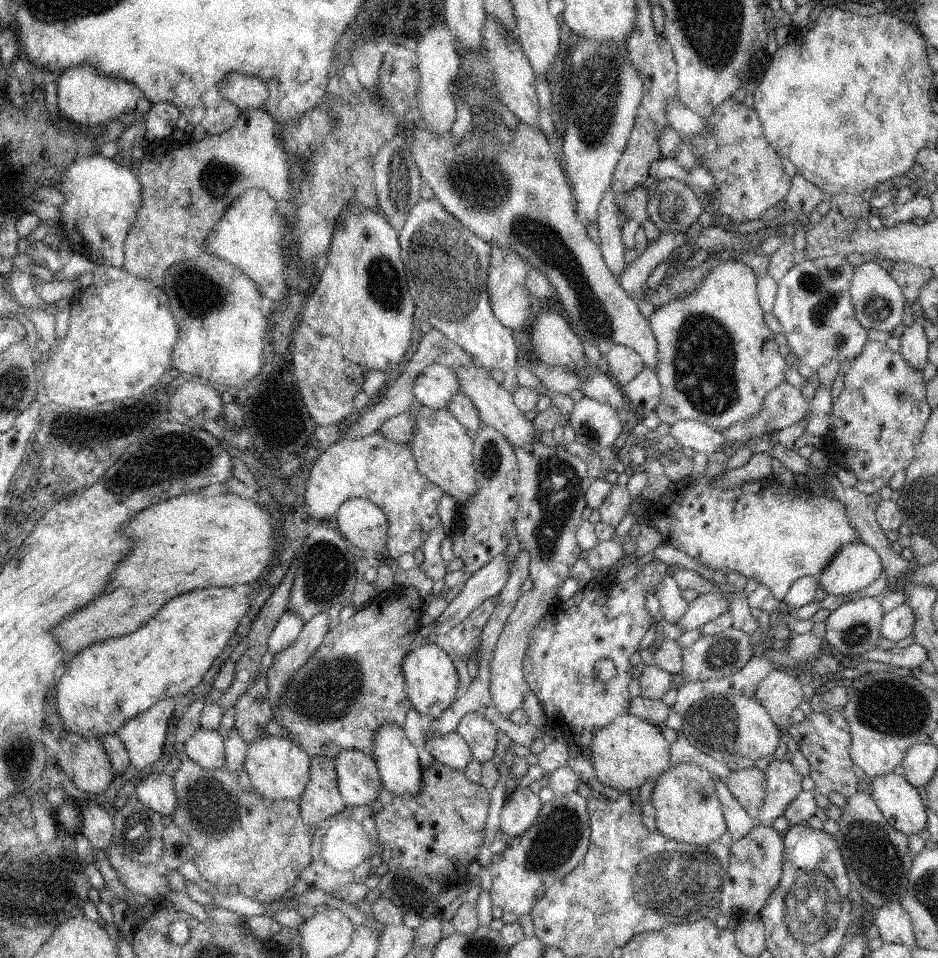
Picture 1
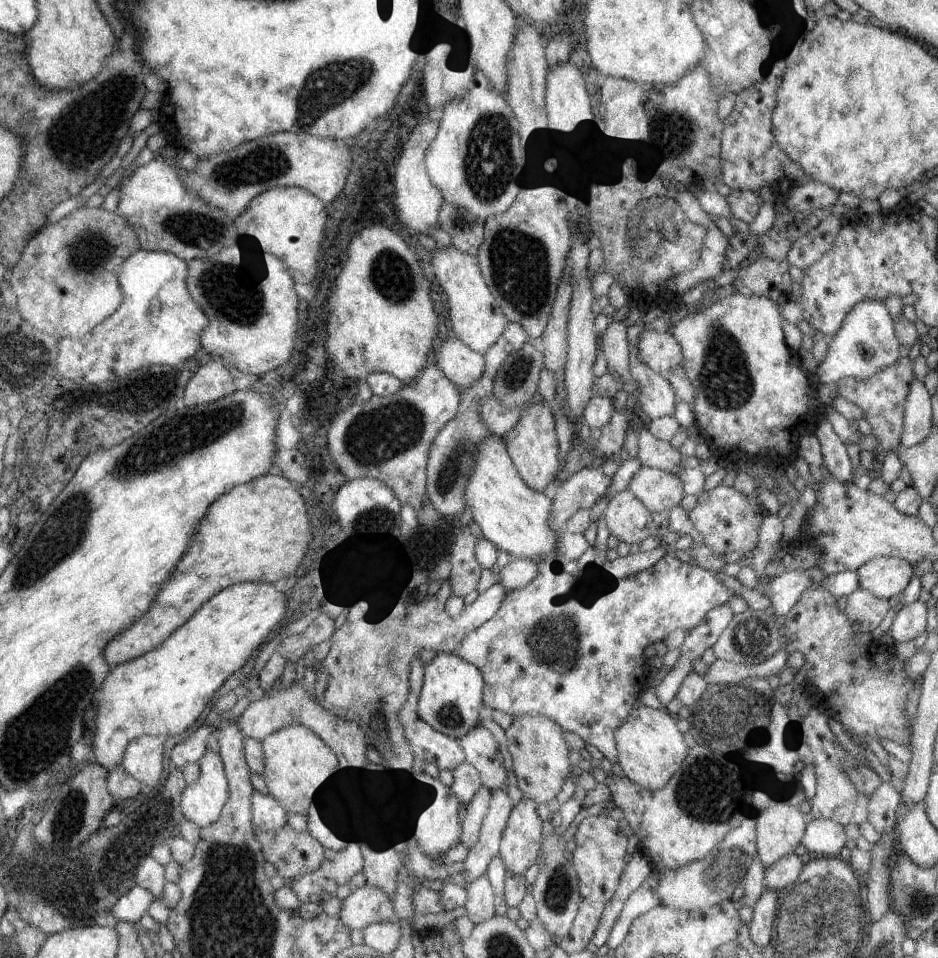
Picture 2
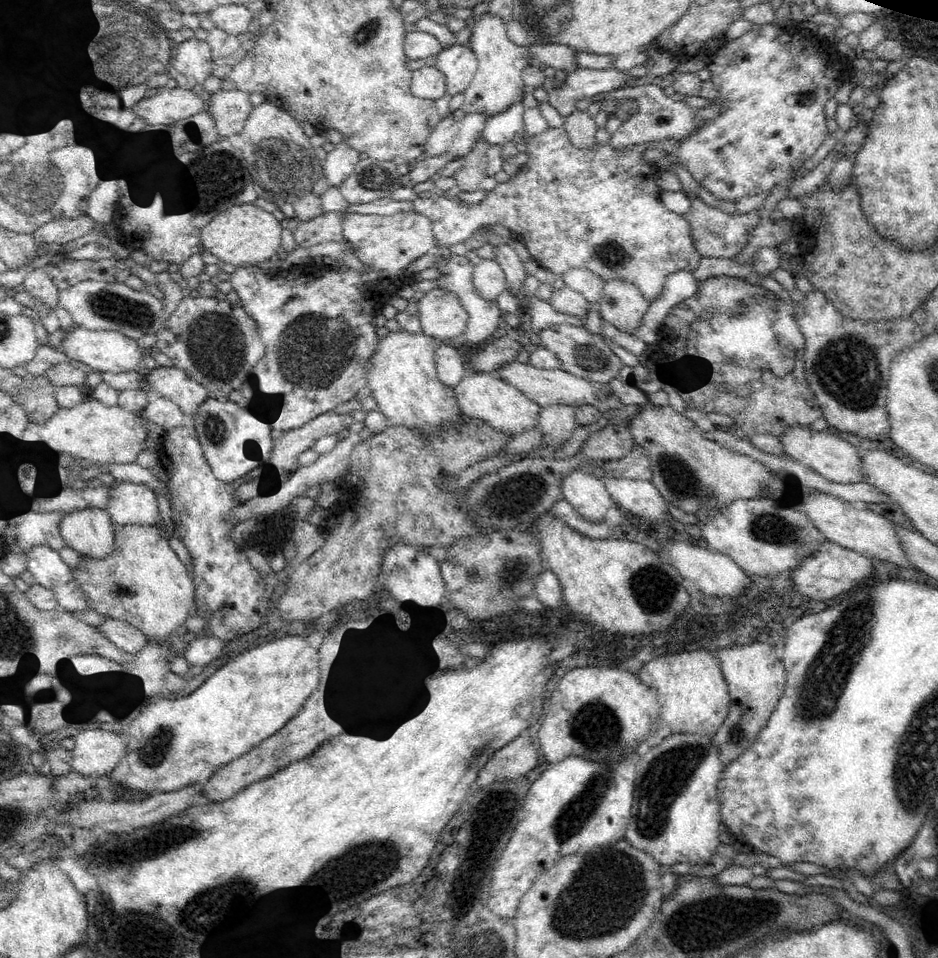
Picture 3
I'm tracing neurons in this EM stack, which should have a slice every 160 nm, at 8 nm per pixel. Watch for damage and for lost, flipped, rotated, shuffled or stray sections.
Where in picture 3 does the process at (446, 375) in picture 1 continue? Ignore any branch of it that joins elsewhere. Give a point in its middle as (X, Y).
(587, 493)

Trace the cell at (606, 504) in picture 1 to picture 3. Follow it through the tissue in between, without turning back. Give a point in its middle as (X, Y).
(442, 314)

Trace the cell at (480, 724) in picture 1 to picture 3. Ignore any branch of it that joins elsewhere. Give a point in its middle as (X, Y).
(172, 383)

